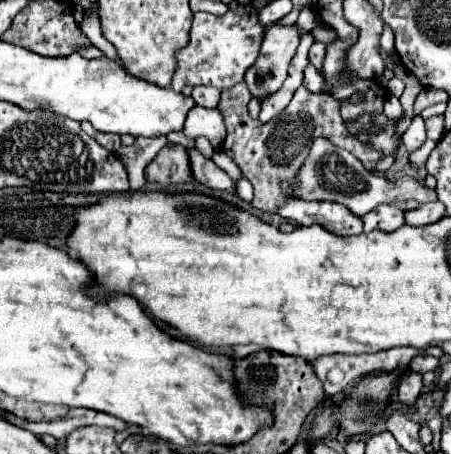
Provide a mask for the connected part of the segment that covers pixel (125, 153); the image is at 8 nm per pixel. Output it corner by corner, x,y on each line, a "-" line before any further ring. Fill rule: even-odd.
166,136
161,138
137,138
133,146
121,146
117,150
119,160
127,166
131,190
143,190
145,186
145,168
153,162
153,158
159,154
163,146
167,146
169,140

